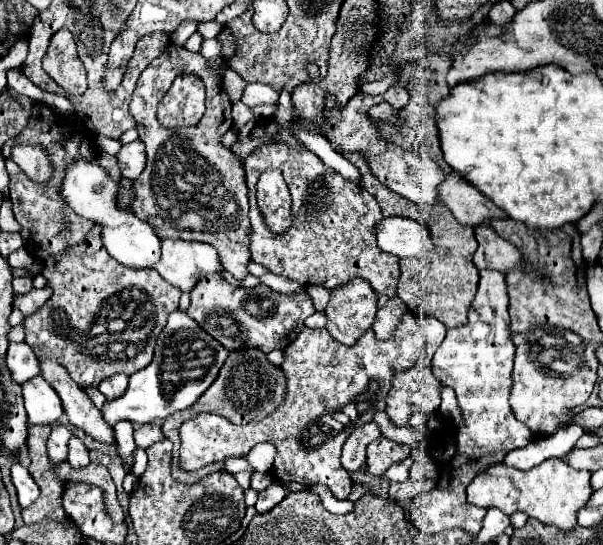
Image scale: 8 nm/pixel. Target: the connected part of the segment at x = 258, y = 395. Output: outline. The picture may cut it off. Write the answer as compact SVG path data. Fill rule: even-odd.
M248 347L248 349L240 349L240 351L230 351L226 363L222 365L222 369L220 369L216 381L210 385L210 389L206 389L206 393L192 407L188 407L184 411L178 411L178 413L172 413L170 417L166 417L166 421L162 425L164 437L170 439L173 444L171 461L172 477L176 481L180 481L180 483L192 485L192 483L202 481L208 473L224 469L224 461L220 461L212 463L208 467L202 467L202 469L198 469L194 473L180 471L180 467L178 467L180 449L178 427L186 419L194 417L196 413L208 411L208 413L218 413L218 415L226 417L230 423L236 423L236 425L250 423L250 421L262 421L264 417L268 417L270 413L274 413L274 409L278 409L278 405L284 403L284 397L286 397L286 375L284 375L284 371L278 365L272 365L268 361L268 355L262 349Z

